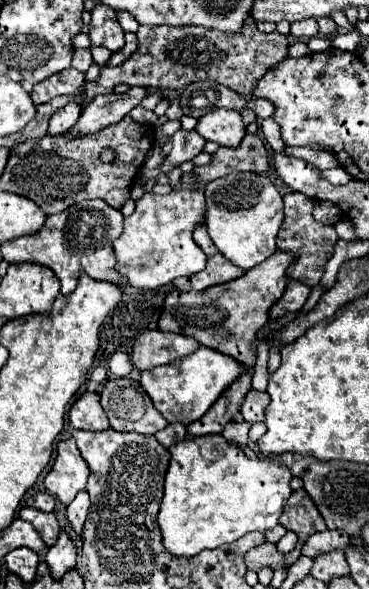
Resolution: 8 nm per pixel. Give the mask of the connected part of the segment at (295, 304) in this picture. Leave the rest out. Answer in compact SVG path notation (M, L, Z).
M290 280L284 296L270 308L270 318L282 318L286 314L298 312L306 304L308 296L310 296L310 286L306 286L298 280Z

